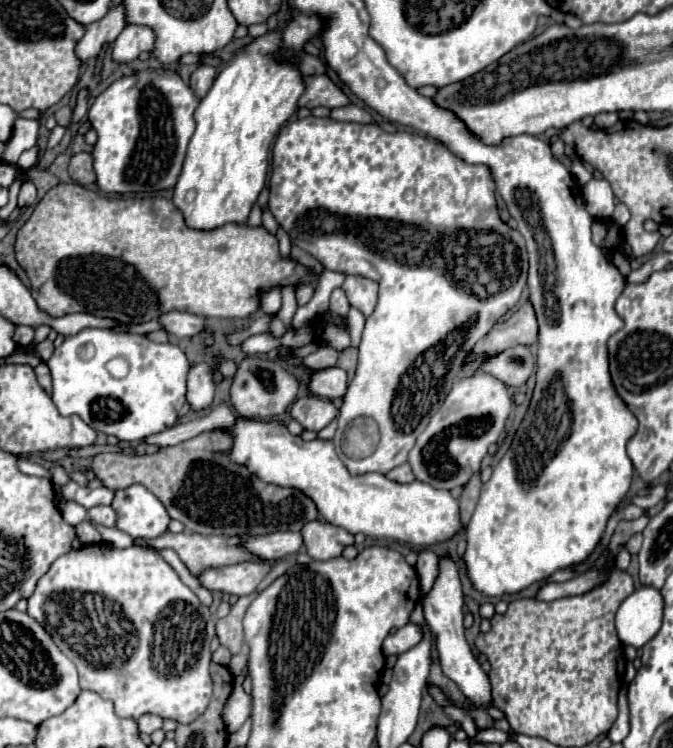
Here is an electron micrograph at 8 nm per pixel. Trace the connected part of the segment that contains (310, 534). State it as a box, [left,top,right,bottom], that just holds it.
[302,520,354,560]

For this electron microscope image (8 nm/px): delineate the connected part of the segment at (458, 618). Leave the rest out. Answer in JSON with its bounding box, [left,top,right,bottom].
[422,558,492,708]

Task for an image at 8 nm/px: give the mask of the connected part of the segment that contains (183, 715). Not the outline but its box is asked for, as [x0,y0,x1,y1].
[28,542,216,724]

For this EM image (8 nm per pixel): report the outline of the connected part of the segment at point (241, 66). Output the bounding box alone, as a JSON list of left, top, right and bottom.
[174,10,324,230]

